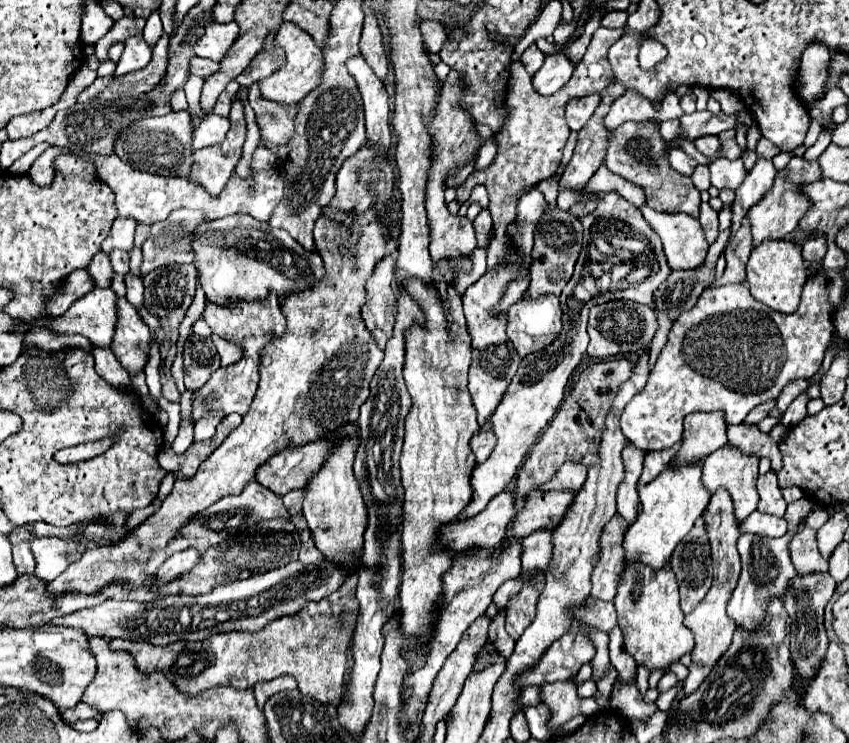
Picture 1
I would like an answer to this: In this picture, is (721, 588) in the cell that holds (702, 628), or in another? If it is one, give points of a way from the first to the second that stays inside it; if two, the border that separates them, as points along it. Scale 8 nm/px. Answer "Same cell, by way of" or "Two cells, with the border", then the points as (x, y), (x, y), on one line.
Same cell, by way of (714, 612)

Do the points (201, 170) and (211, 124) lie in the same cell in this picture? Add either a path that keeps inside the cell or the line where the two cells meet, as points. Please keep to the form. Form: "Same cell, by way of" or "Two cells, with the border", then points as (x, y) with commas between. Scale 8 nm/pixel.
Two cells, with the border (193, 150), (200, 150), (206, 147), (211, 147), (215, 144), (222, 143), (222, 141), (226, 138), (226, 133), (230, 130), (230, 122), (228, 118)

